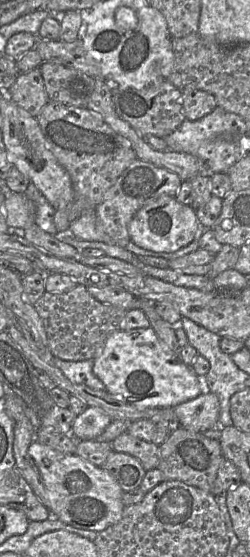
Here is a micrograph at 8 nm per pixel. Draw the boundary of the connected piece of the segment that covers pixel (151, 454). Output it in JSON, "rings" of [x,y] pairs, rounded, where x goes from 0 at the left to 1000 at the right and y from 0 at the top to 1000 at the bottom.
{"rings":[[[496,776],[444,794],[464,811],[512,813],[544,820],[580,846],[616,842],[636,831],[636,801],[604,792],[576,792]]]}

